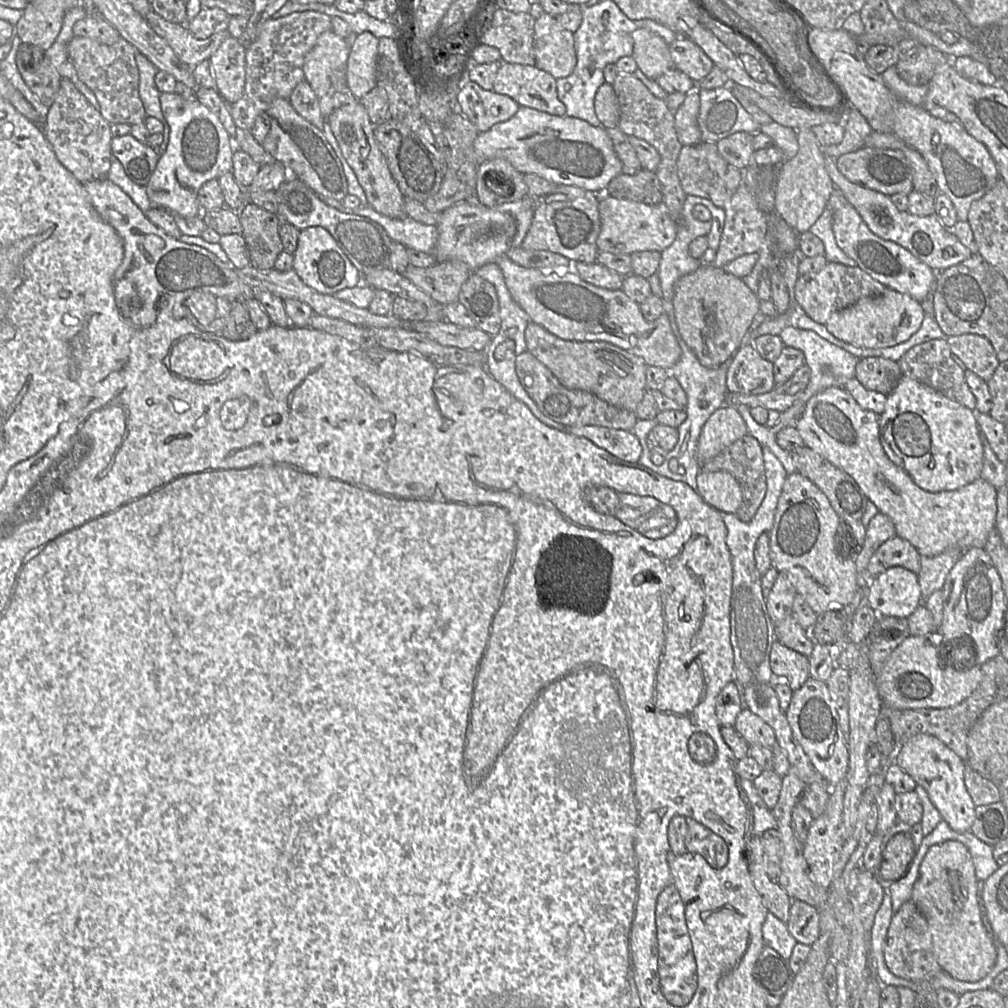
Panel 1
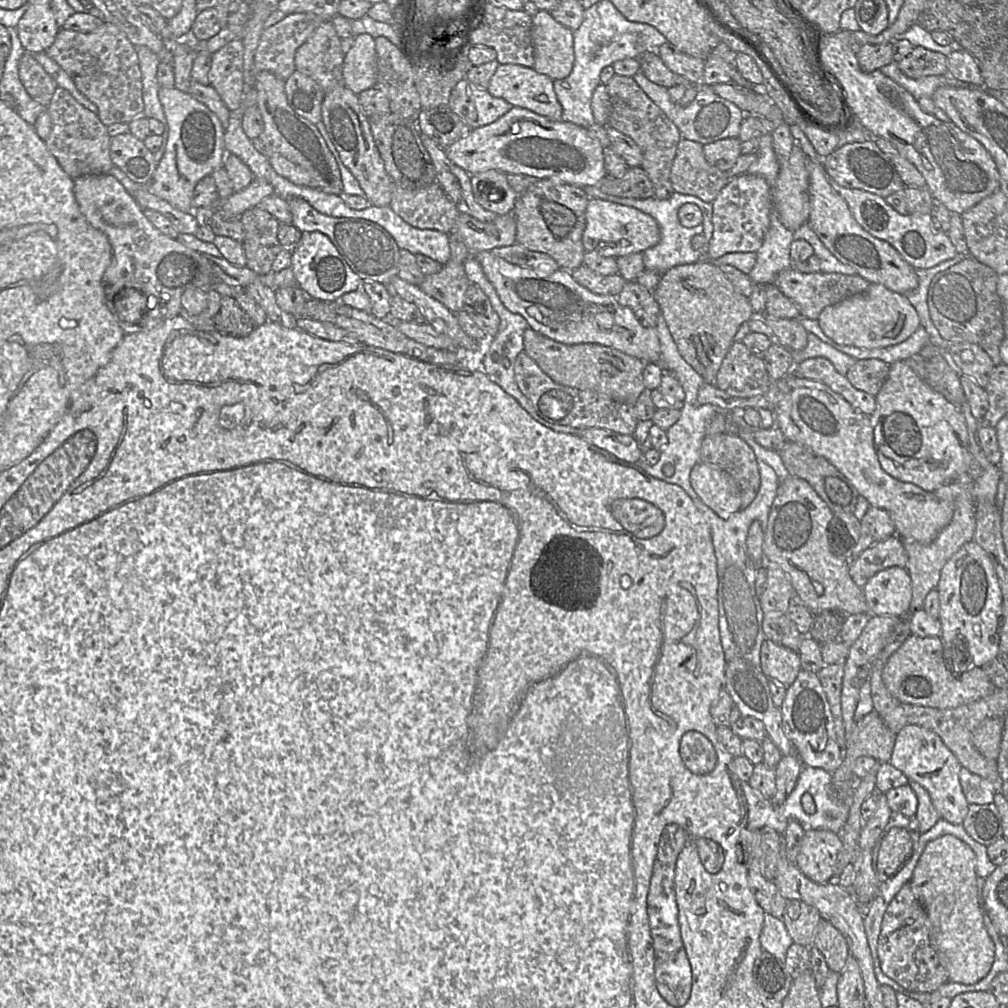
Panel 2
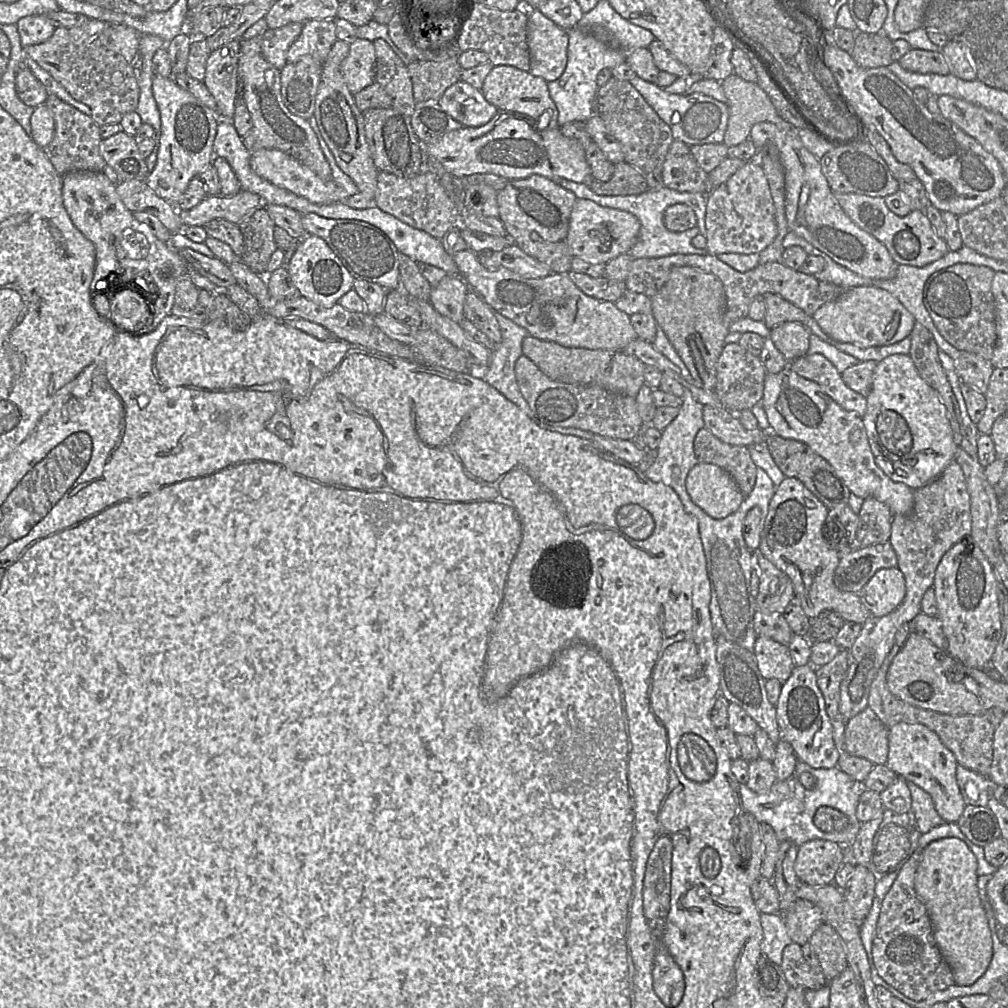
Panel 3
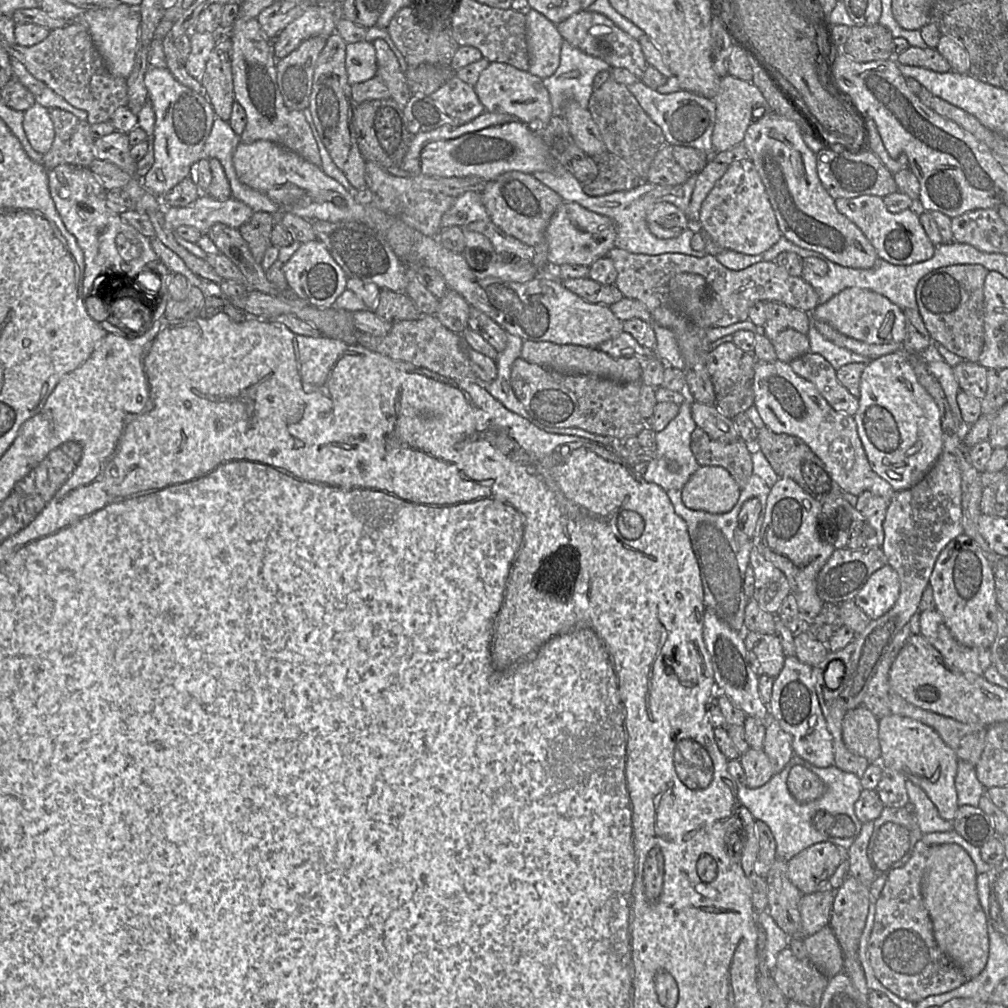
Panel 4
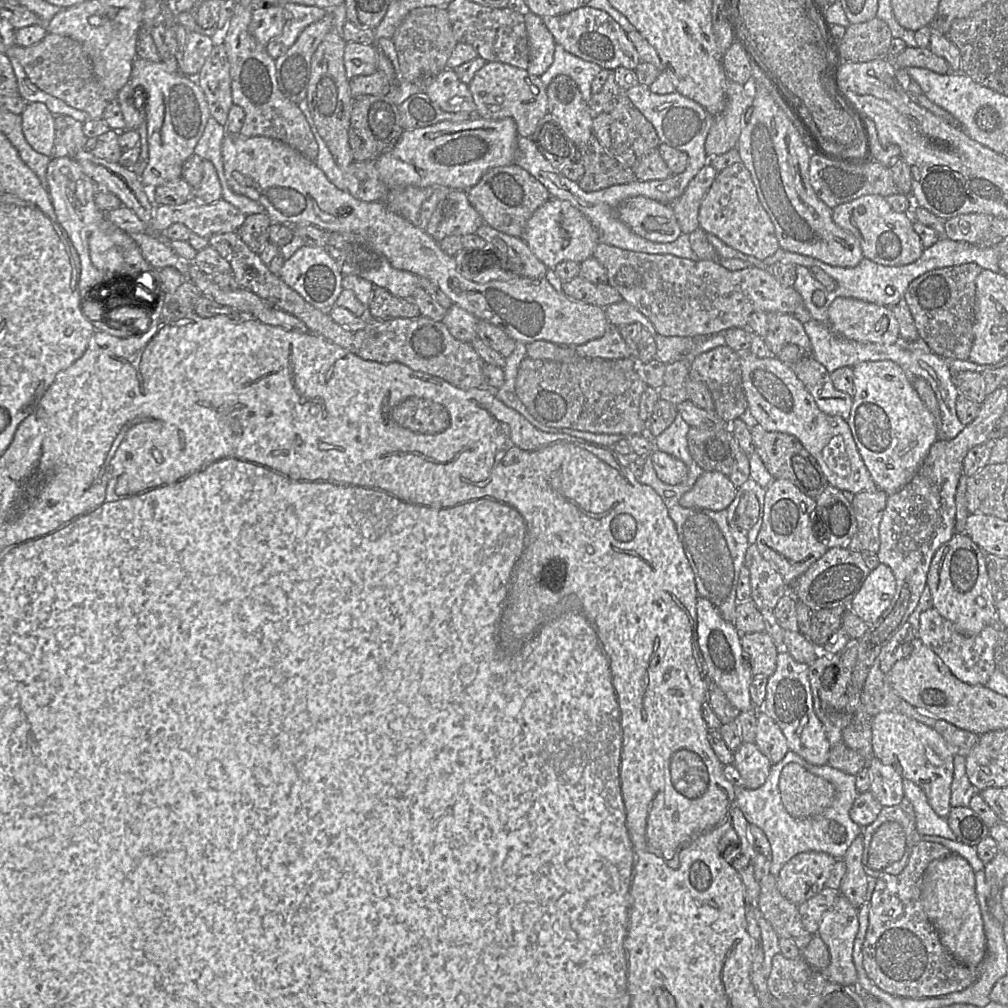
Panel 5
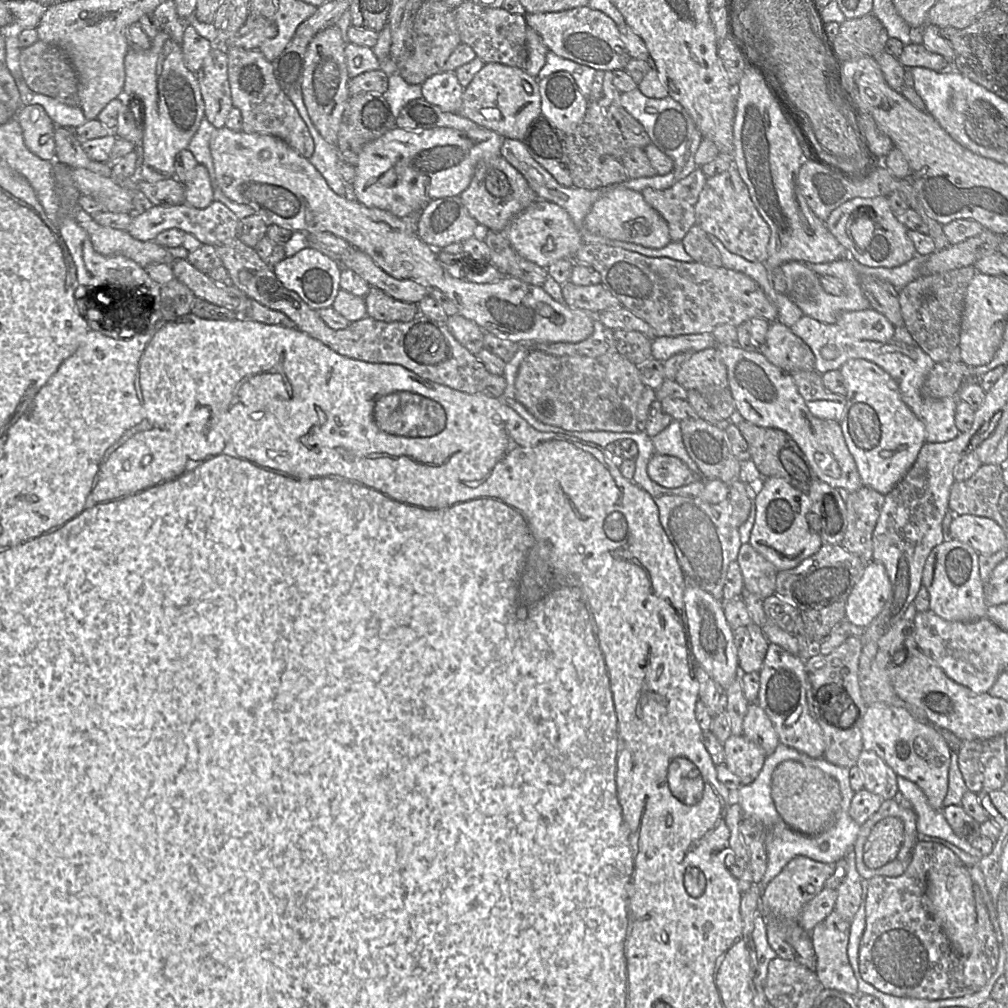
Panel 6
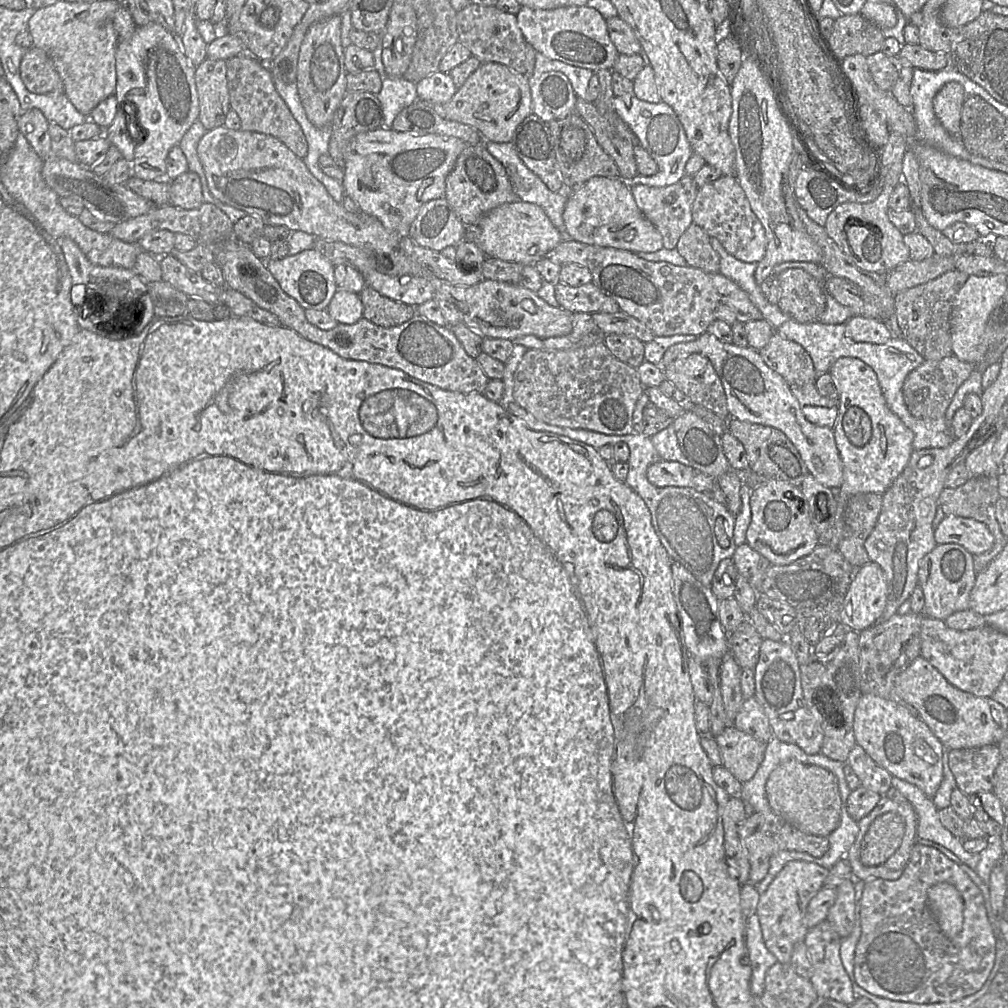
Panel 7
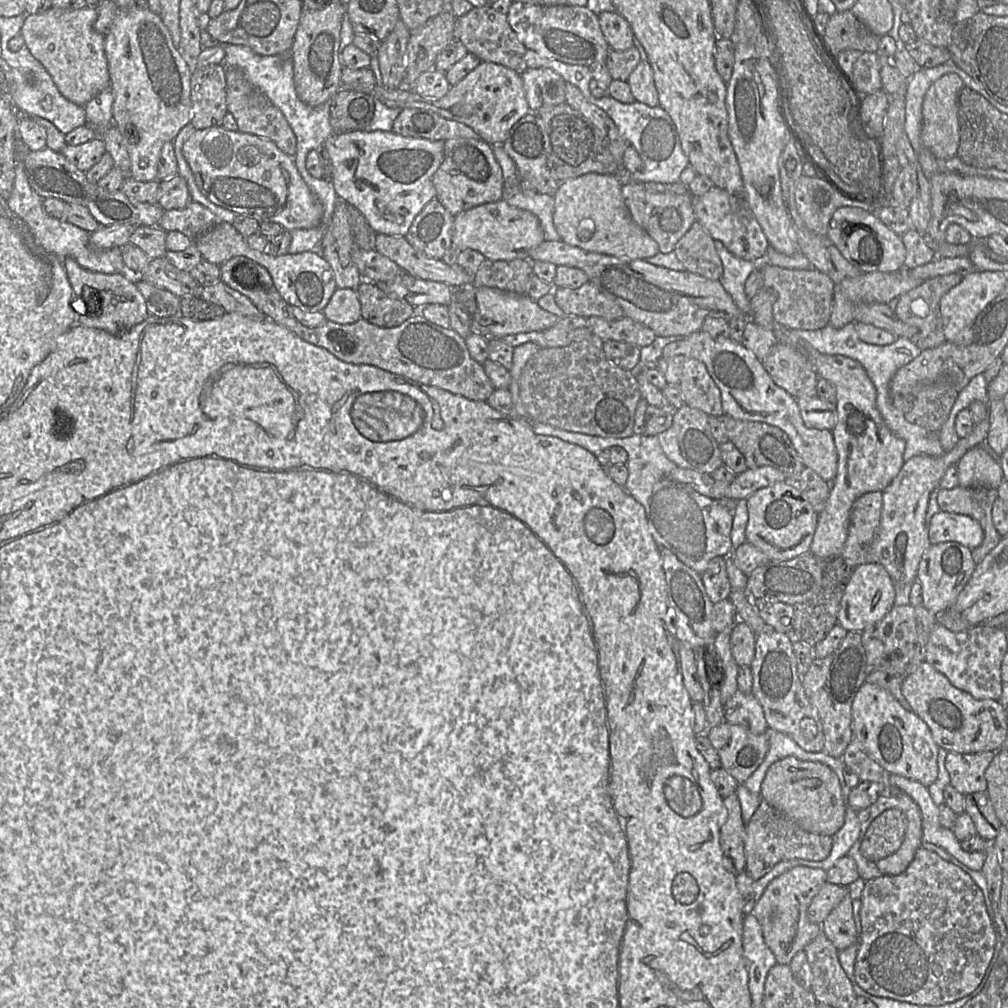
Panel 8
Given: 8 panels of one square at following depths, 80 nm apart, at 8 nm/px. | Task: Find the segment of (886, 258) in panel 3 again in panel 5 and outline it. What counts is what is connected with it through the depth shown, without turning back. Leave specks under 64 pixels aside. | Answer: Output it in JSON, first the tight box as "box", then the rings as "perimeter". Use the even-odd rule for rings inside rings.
{"box":[736,89,864,267],"perimeter":[[[756,89],[751,115],[736,148],[751,174],[758,199],[774,225],[781,249],[839,267],[855,267],[864,259],[859,240],[835,224],[833,209],[820,200],[812,188],[809,162],[814,151],[778,106],[769,89]]]}

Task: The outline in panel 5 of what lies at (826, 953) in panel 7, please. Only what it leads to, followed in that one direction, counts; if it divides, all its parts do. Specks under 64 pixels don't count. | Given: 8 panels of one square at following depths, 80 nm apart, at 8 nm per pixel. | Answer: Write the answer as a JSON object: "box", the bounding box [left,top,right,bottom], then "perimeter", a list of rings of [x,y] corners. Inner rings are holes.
{"box":[817,894,859,986],"perimeter":[[[838,894],[831,908],[823,916],[817,935],[823,940],[830,953],[830,963],[821,972],[829,983],[844,986],[857,986],[858,974],[853,961],[853,947],[859,930],[859,909],[854,907],[849,900]]]}

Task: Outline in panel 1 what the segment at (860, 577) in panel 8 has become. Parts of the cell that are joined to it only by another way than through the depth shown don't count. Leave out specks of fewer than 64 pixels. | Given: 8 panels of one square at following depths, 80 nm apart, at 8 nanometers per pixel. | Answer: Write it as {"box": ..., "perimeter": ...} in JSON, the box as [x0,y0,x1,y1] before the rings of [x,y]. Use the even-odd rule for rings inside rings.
{"box":[865,566,923,618],"perimeter":[[[900,566],[880,573],[869,583],[865,604],[879,616],[908,618],[923,604],[917,574]]]}

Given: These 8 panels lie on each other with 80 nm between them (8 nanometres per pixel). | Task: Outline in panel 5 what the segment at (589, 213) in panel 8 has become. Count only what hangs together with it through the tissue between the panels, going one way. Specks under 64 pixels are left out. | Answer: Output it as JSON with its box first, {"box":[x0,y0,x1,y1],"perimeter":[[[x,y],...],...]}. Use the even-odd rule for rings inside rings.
{"box":[617,196,682,243],"perimeter":[[[637,196],[622,202],[617,212],[635,234],[651,242],[671,243],[682,234],[669,204]]]}

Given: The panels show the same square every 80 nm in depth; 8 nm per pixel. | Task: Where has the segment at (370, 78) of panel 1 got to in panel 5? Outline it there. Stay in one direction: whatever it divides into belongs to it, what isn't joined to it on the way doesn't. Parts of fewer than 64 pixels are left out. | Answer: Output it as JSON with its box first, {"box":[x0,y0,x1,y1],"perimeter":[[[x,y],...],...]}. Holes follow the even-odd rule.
{"box":[343,42,377,80],"perimeter":[[[347,42],[343,60],[348,80],[357,76],[368,76],[377,71],[374,45]]]}

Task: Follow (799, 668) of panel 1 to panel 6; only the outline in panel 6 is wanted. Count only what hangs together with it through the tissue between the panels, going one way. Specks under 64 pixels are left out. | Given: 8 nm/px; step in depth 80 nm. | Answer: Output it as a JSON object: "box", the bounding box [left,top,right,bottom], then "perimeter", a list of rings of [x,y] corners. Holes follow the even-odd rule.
{"box":[734,623,770,674],"perimeter":[[[755,623],[741,627],[734,631],[734,642],[741,674],[759,673],[770,644],[762,628]]]}

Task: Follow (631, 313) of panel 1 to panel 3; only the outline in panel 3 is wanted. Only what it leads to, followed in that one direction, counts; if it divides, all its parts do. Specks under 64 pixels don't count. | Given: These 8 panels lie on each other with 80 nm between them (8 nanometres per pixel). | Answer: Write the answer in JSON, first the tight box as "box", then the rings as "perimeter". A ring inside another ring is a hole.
{"box":[453,249,638,351],"perimeter":[[[470,249],[454,254],[453,260],[459,275],[470,290],[475,291],[493,311],[521,326],[534,338],[553,341],[564,347],[618,351],[623,351],[629,343],[638,338],[629,315],[620,311],[613,302],[597,300],[584,294],[570,280],[568,273],[551,273],[543,278],[525,278],[506,268],[490,271],[480,264],[477,253]]]}

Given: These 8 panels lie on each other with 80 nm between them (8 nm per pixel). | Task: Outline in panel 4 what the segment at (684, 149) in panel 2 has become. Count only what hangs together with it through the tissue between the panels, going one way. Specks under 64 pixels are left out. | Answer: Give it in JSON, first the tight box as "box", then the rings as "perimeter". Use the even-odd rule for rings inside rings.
{"box":[645,145,691,186],"perimeter":[[[664,145],[655,155],[645,182],[675,186],[683,184],[691,176],[673,157],[673,146]]]}

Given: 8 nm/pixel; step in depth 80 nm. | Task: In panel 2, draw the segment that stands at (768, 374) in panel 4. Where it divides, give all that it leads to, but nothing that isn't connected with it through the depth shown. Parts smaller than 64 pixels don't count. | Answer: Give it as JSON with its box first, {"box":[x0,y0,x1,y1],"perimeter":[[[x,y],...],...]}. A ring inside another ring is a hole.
{"box":[772,376,953,543],"perimeter":[[[794,376],[790,392],[772,411],[774,427],[781,430],[787,441],[802,444],[823,456],[835,466],[871,506],[887,511],[902,540],[931,543],[952,520],[953,503],[938,498],[935,493],[897,480],[881,467],[874,445],[874,429],[868,415],[857,412],[827,385]]]}

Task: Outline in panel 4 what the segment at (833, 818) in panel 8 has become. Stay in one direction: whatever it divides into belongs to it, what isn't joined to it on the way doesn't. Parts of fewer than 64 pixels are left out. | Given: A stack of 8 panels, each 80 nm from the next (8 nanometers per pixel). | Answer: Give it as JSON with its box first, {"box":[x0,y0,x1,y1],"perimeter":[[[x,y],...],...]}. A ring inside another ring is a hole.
{"box":[786,765,825,804],"perimeter":[[[801,765],[791,768],[786,783],[789,793],[800,804],[815,801],[825,793],[823,781]]]}

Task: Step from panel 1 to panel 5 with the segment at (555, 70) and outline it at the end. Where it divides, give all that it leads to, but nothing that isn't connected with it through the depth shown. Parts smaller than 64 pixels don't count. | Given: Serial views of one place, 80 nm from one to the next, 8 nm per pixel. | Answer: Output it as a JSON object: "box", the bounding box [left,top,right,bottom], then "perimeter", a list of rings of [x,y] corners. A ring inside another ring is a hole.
{"box":[525,12,556,77],"perimeter":[[[532,12],[525,16],[529,47],[528,73],[540,77],[552,64],[556,42],[540,16]]]}

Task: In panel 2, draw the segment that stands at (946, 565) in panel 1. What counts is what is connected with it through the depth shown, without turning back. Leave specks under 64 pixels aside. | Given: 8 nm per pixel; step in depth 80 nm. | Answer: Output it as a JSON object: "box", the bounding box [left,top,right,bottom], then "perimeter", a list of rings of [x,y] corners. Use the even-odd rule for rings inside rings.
{"box":[902,474,975,612],"perimeter":[[[968,474],[959,476],[956,480],[946,484],[933,493],[948,502],[953,503],[954,514],[951,522],[940,531],[938,536],[928,544],[923,544],[914,540],[902,540],[907,553],[907,565],[912,582],[912,600],[910,604],[911,612],[923,607],[927,594],[937,588],[941,570],[947,561],[967,542],[974,540],[975,535],[975,500],[971,493],[972,478]]]}

